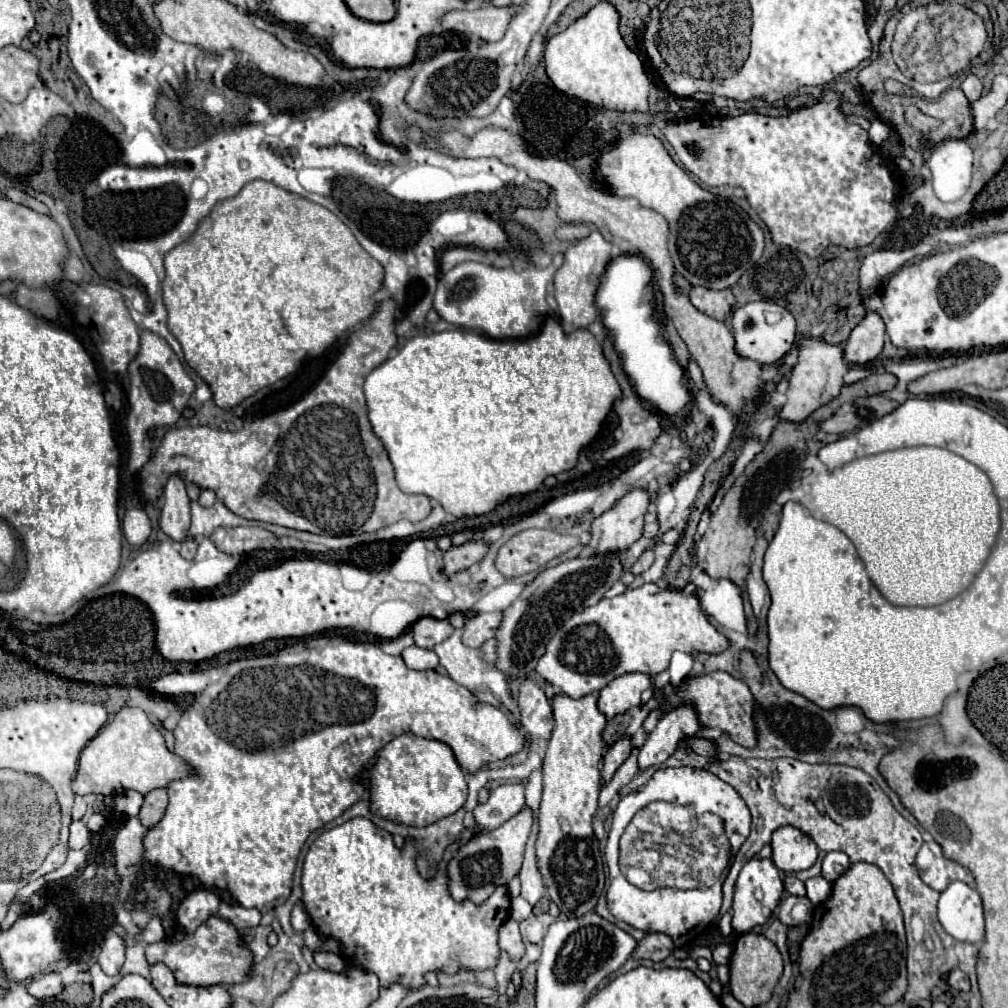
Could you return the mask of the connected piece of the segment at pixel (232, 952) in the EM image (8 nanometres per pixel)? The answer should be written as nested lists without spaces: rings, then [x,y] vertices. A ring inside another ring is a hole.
[[[208,918],[194,934],[186,936],[182,942],[156,942],[146,946],[146,958],[150,964],[164,962],[178,982],[194,986],[212,986],[212,984],[240,984],[246,982],[252,974],[254,954],[244,946],[240,930],[220,918]]]

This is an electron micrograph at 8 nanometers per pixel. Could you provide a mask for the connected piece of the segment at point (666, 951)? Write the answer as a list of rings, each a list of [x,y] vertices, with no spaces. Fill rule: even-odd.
[[[646,934],[636,950],[632,952],[632,958],[634,960],[654,960],[654,962],[660,962],[664,960],[666,956],[670,956],[670,952],[674,950],[674,944],[672,944],[672,938],[666,936],[666,934]]]

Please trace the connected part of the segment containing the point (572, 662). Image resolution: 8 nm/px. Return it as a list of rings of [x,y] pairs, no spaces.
[[[652,582],[642,584],[638,588],[626,590],[620,596],[614,598],[602,598],[598,604],[588,606],[582,612],[576,612],[570,620],[566,620],[558,634],[550,638],[546,646],[546,654],[538,662],[538,674],[550,684],[554,684],[560,692],[564,692],[570,698],[582,698],[590,692],[600,692],[606,688],[614,678],[630,672],[644,672],[648,676],[656,676],[664,670],[668,670],[670,656],[674,650],[686,652],[690,656],[694,654],[720,654],[728,650],[730,640],[718,632],[716,626],[710,624],[708,614],[702,610],[702,602],[696,592],[686,594],[684,590],[676,588],[660,588]]]

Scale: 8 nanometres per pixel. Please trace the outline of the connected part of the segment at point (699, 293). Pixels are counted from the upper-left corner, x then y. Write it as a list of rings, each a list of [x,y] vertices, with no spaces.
[[[694,286],[690,290],[690,302],[706,312],[706,316],[716,320],[726,320],[730,316],[730,310],[734,306],[734,294],[732,290],[710,290],[704,286]]]

